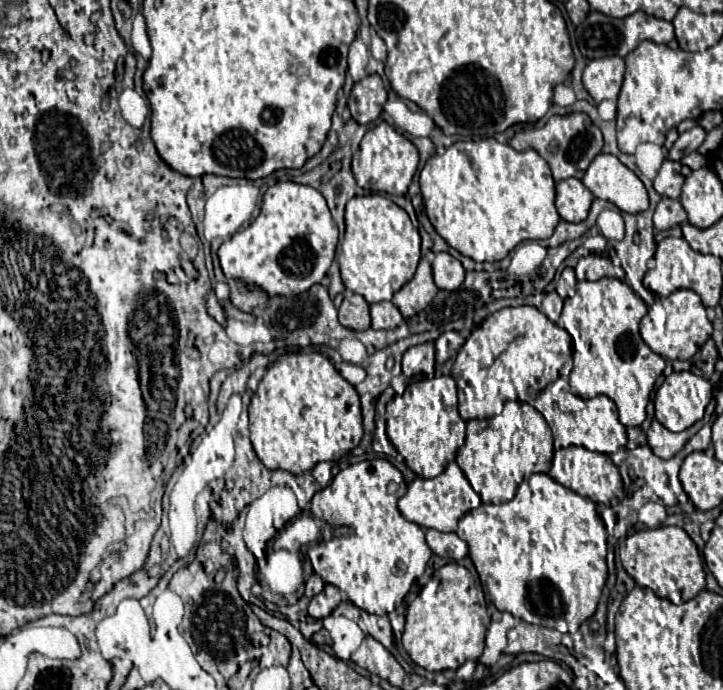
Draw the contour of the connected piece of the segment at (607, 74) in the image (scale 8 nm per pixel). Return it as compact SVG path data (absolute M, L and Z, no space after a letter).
M612 55L590 61L582 73L582 83L596 103L604 99L616 101L622 87L622 77L624 77L624 59Z

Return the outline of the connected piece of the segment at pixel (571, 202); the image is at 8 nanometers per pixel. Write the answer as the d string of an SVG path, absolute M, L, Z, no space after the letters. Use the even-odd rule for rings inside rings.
M564 179L556 183L556 211L564 221L584 221L594 195L582 185L580 179Z

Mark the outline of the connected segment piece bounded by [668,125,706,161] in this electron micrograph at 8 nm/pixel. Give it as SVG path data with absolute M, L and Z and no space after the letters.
M700 125L698 127L692 127L686 133L680 133L680 137L672 145L672 149L668 149L668 159L670 161L680 161L684 155L696 151L702 145L704 137L706 137L706 131Z

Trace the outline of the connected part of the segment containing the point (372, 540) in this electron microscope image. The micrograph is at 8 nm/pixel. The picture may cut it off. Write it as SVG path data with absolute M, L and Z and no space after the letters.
M372 459L354 463L348 469L340 471L328 487L312 497L314 517L324 519L332 527L330 541L320 541L308 549L314 573L322 577L324 583L330 583L346 593L348 599L366 613L388 615L396 607L400 607L404 595L410 591L410 585L424 573L424 567L432 557L432 551L424 539L424 529L416 523L406 521L398 511L398 499L404 493L406 483L402 479L402 473L386 459Z

